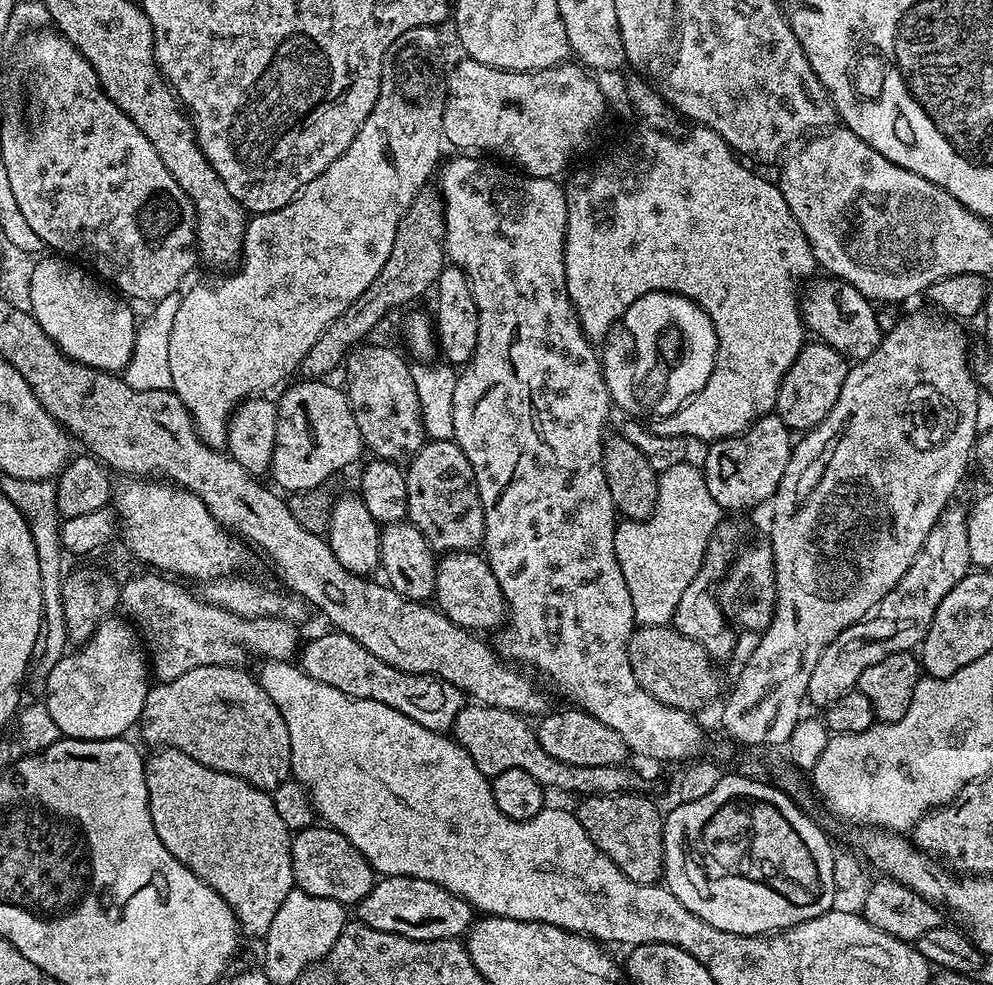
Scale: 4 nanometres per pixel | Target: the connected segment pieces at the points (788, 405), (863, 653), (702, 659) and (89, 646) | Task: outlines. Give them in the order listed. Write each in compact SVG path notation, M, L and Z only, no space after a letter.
M823 342L805 343L803 350L794 358L790 370L786 370L782 378L776 395L775 415L796 434L803 434L809 428L818 426L818 422L830 414L834 402L838 402L838 394L842 394L842 382L846 382L849 367L849 361L838 349Z
M956 507L945 508L938 522L934 522L934 530L930 530L922 550L918 550L910 570L902 574L894 590L886 594L886 598L882 598L882 602L878 602L868 615L842 630L842 634L822 650L814 671L810 673L807 703L817 704L817 709L823 710L859 685L866 666L874 666L874 662L882 662L882 658L890 654L919 649L934 618L934 610L938 610L938 602L942 602L942 598L946 598L946 594L950 594L950 590L954 590L954 586L958 586L973 567L968 541L968 513L963 507Z
M663 624L637 627L628 639L628 657L630 670L634 670L634 678L638 678L638 686L671 708L696 714L720 692L717 665L708 651L698 640L683 636L675 627Z
M116 619L102 621L85 644L69 651L50 670L42 701L64 738L114 740L139 725L150 687L150 661L140 633L127 619Z

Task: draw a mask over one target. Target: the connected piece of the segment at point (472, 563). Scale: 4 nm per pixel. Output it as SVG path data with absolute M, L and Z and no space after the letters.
M476 550L445 552L437 559L434 604L450 622L477 634L484 634L487 628L499 629L506 620L506 605L498 578L494 578L487 559Z

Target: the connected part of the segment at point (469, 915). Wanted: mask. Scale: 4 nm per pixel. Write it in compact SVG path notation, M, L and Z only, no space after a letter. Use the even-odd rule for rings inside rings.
M385 876L372 885L370 894L355 905L355 915L366 926L415 940L455 940L474 923L472 905L450 890L413 876Z

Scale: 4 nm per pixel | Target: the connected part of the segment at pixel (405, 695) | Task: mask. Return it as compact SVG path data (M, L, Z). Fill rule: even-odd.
M335 630L314 637L305 648L303 645L298 652L298 664L310 678L334 686L334 690L342 690L342 694L351 700L373 699L394 706L394 710L406 714L406 718L414 718L414 722L441 734L451 729L456 715L466 703L466 693L442 677L403 672L394 666L386 666L386 662L374 658L366 646Z

